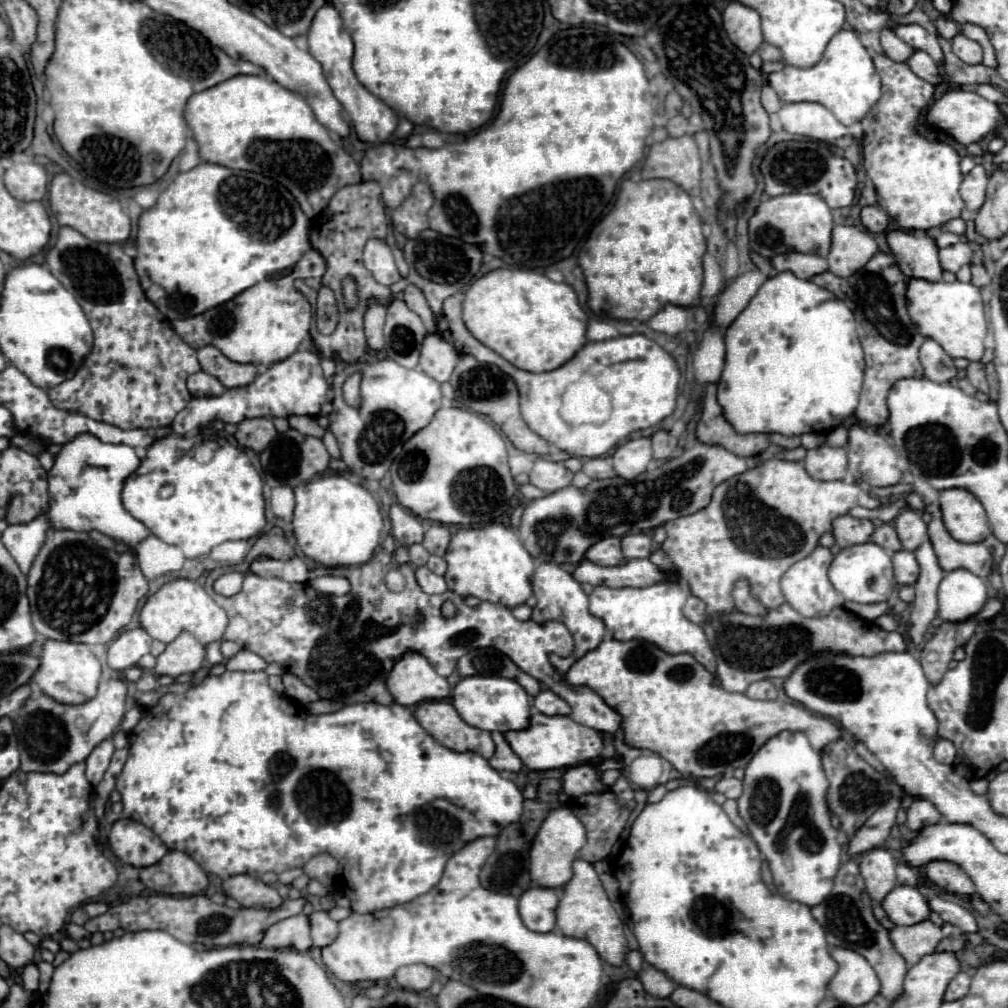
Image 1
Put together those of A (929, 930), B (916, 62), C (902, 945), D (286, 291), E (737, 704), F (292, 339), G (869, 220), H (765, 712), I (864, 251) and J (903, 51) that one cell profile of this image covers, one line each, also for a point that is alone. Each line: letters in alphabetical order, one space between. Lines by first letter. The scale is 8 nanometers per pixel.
A C
B
D F
E H
G
I
J

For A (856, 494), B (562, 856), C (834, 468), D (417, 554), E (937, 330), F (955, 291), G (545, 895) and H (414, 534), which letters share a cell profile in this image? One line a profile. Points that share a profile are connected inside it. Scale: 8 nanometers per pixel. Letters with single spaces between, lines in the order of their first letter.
A
B
C
D
E F
G
H

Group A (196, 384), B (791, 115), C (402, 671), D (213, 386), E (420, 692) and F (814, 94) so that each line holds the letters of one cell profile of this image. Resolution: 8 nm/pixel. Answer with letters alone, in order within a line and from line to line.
A D
B
C E
F

